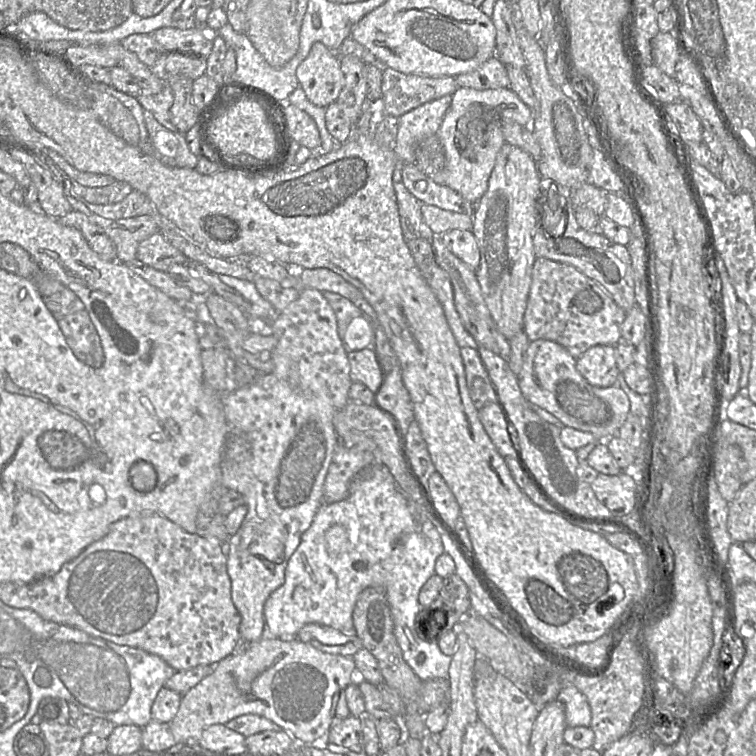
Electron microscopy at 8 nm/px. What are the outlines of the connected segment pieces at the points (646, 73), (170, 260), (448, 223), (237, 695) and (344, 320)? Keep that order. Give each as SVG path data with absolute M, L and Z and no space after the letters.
M656 65L643 66L642 82L647 91L663 104L683 100L679 82Z
M157 232L144 239L137 248L136 260L160 271L172 265L185 265L189 259Z
M427 204L422 206L421 213L423 221L435 236L454 229L471 230L473 226L473 215L443 210Z
M265 635L258 641L249 644L242 644L233 654L218 662L214 666L211 674L204 677L196 686L194 686L185 694L183 694L179 709L175 717L168 724L177 744L197 743L198 740L200 739L202 732L211 725L214 724L225 725L225 723L238 716L245 714L256 714L269 719L270 721L280 726L282 730L290 733L297 743L311 744L314 741L320 739L321 737L327 735L329 729L332 726L330 711L332 707L333 697L336 692L345 689L351 682L353 682L353 679L355 678L356 674L357 674L357 669L352 657L330 654L320 651L315 647L313 647L311 644L304 643L297 638L279 639L272 637L270 635Z
M322 293L334 310L338 332L347 353L365 348L375 351L375 326L366 313L349 299L333 293Z

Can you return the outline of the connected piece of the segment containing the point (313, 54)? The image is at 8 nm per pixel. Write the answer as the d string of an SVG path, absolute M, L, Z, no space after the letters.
M316 42L296 71L299 87L310 102L327 108L338 98L344 76L339 56L321 42Z

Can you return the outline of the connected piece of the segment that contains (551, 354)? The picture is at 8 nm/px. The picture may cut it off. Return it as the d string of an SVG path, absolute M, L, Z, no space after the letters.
M539 339L529 343L518 384L531 404L545 409L564 426L589 432L596 439L618 437L630 412L629 398L621 388L600 388L588 383L577 371L576 359L562 345L551 340Z

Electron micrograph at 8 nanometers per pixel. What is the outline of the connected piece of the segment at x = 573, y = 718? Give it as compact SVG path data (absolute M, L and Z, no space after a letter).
M566 684L563 686L556 699L564 704L565 718L568 726L590 727L590 706L585 695L574 684Z

